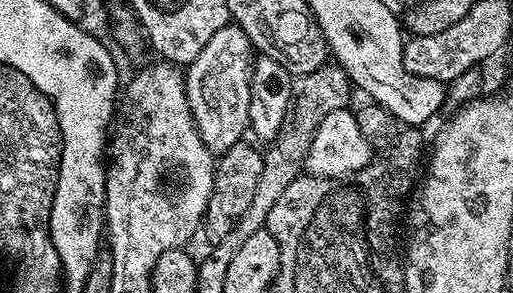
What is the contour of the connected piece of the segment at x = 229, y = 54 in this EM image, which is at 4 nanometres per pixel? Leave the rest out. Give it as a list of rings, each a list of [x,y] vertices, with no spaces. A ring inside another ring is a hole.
[[[230,25],[215,33],[206,52],[197,60],[195,70],[201,74],[201,103],[205,111],[213,120],[209,128],[204,128],[203,134],[206,143],[214,152],[226,151],[242,138],[244,131],[250,130],[249,110],[253,101],[254,84],[249,84],[253,75],[253,42],[247,37],[242,27]]]

